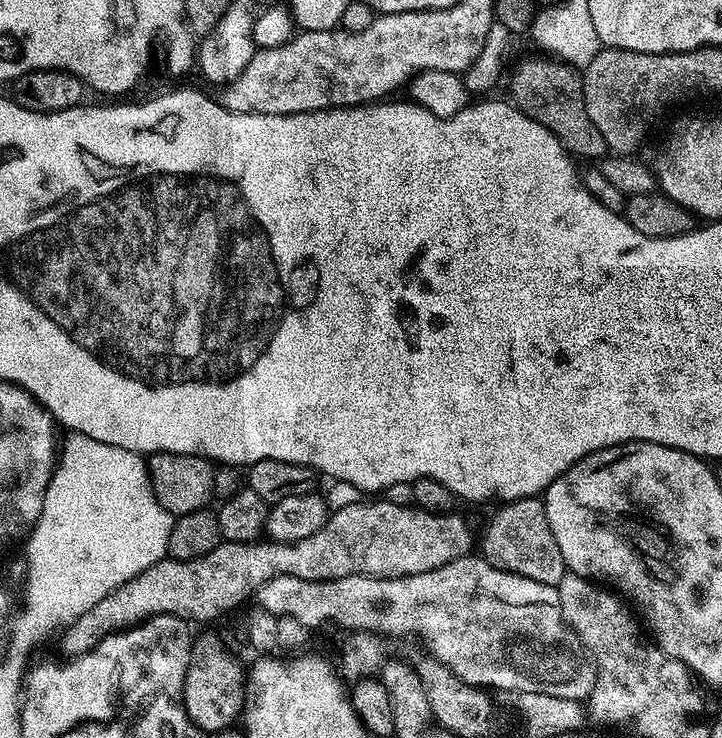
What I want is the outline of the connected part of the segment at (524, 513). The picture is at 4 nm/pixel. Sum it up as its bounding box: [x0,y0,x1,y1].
[484,496,566,585]

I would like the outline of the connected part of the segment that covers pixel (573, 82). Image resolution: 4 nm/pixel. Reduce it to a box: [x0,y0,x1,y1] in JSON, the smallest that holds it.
[511,58,609,162]

